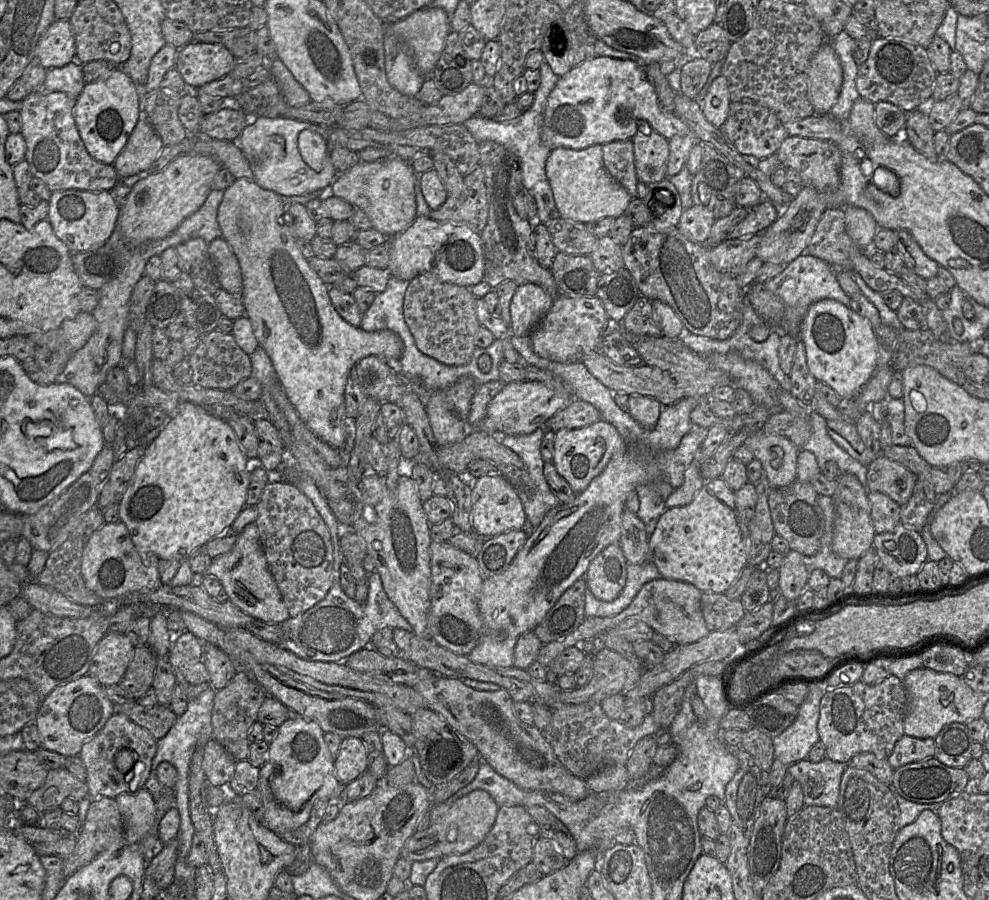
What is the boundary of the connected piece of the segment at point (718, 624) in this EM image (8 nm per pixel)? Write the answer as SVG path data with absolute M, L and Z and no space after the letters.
M702 592L701 609L710 632L735 627L746 613L740 599L731 600L724 593L713 592Z

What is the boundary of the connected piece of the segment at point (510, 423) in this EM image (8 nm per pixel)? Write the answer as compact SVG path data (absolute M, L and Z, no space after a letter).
M525 380L506 383L503 389L491 400L485 417L485 425L497 435L523 435L544 427L546 421L563 409L572 399L557 395L539 381Z

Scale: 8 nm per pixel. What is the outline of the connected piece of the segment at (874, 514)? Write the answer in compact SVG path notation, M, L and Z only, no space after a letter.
M870 491L867 497L871 506L871 519L875 533L893 531L900 523L901 506L881 492Z

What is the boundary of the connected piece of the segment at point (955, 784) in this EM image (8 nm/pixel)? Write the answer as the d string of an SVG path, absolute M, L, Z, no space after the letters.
M934 756L894 770L891 785L908 801L918 804L943 803L971 787L971 779L964 768L951 768Z

